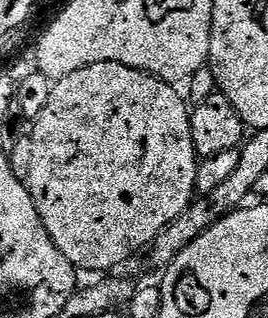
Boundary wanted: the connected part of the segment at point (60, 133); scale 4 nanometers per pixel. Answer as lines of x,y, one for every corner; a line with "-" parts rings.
101,62
100,64
92,64
88,68
80,68
76,72
72,72
68,76
57,79
50,87
50,95
48,96
48,102
46,107
40,116
33,119
32,126
34,126
34,138
29,139
30,151
32,152
32,168
30,169
30,177
28,179
28,185
30,188
30,195
32,200
36,204
36,212
40,212
40,220
44,220
44,228
48,228
48,236
52,236
52,240
56,244
56,248
60,248
60,252
64,255
68,261
75,266
79,271
85,272
85,270
104,270
100,272
110,272
113,266
122,266
129,260
133,254
138,254
147,249
162,230
168,228
170,224
178,216
180,216
190,203
196,198
196,191
194,185
196,184
196,172
198,171
198,163
200,161
196,148
192,144
192,128
190,127
190,110
188,109
188,102
185,97
182,98
177,94
175,87
168,82
162,82
159,78
153,78
150,74
145,74
142,70
133,70
128,68
124,64
119,62

